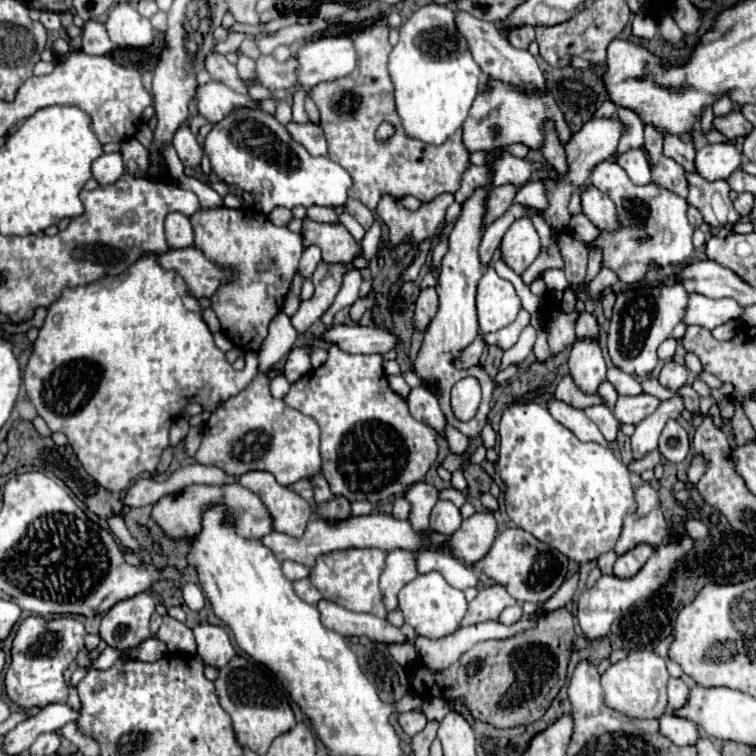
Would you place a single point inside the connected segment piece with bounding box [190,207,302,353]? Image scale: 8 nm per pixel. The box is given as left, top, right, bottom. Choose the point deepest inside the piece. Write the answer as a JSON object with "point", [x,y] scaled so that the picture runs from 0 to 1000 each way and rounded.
{"point":[352,340]}

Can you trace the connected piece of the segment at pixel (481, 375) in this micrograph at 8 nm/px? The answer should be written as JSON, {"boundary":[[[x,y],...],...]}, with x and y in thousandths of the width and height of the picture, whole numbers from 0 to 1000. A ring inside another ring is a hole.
{"boundary":[[[635,247],[630,250],[630,255],[611,271],[611,282],[595,308],[595,329],[585,343],[585,356],[582,356],[582,366],[579,366],[579,393],[582,393],[582,409],[577,414],[577,419],[571,422],[571,427],[566,430],[563,440],[561,440],[561,454],[558,462],[553,467],[553,475],[548,480],[548,491],[553,499],[563,499],[563,488],[569,488],[569,496],[574,496],[579,501],[582,509],[582,538],[593,554],[593,560],[598,560],[608,573],[614,573],[616,578],[627,578],[638,570],[638,565],[643,562],[643,549],[648,544],[648,528],[651,528],[651,501],[640,493],[638,485],[622,485],[616,491],[606,491],[598,478],[608,470],[608,464],[614,459],[619,459],[630,446],[632,446],[632,419],[630,419],[630,377],[640,361],[635,343],[632,343],[632,324],[638,316],[638,287],[640,287],[640,266],[646,261],[648,250],[646,247]],[[614,499],[630,499],[635,504],[638,512],[638,533],[632,538],[632,546],[627,554],[622,554],[619,560],[606,557],[595,541],[595,512],[601,507],[606,507]]]}

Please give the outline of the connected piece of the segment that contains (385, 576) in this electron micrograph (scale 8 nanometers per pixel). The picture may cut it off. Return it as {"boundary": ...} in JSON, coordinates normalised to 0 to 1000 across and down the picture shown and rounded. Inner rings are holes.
{"boundary":[[[521,726],[511,737],[508,758],[503,761],[503,779],[508,787],[508,800],[513,808],[526,803],[526,782],[553,761],[550,734],[537,726]]]}

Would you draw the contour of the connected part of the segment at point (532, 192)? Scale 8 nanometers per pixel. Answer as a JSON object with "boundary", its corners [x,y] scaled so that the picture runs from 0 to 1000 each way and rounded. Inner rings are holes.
{"boundary":[[[717,237],[698,239],[685,250],[680,266],[688,271],[698,271],[712,279],[720,279],[720,276],[725,276],[725,250]]]}

